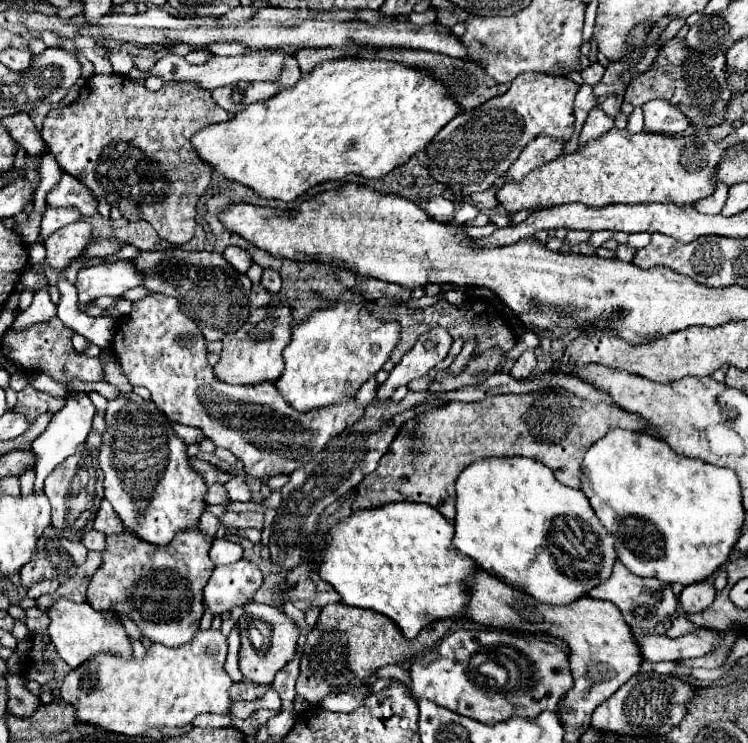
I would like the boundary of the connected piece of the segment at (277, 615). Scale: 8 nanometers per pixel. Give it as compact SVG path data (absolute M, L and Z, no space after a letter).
M247 603L243 607L243 615L237 621L239 635L241 635L241 649L239 649L239 669L243 677L255 681L255 683L273 683L275 673L283 669L295 655L297 639L299 639L299 627L293 623L293 619L281 611L277 611L273 605L263 603Z

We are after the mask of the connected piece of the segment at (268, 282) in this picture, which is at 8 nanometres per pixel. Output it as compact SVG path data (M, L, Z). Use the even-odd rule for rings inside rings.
M267 269L265 273L263 273L263 279L261 279L261 285L271 293L271 295L275 295L275 293L279 293L279 289L281 289L281 277L277 275L277 271L271 271L271 269Z

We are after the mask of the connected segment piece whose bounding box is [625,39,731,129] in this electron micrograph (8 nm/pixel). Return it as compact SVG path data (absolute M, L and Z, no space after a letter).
M671 39L657 55L649 71L635 77L627 85L625 101L641 107L647 101L663 99L681 109L681 113L691 121L691 127L717 127L725 121L727 103L731 99L731 87L727 83L725 55L701 55L697 51L687 51L683 41Z

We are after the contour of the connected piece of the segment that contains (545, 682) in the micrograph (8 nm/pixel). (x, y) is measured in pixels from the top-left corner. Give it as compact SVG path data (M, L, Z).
M459 629L449 633L439 643L439 647L433 647L431 651L423 653L423 657L417 659L409 671L413 679L411 691L417 697L425 697L445 709L451 709L459 715L471 717L487 725L495 725L511 717L537 717L543 711L555 713L559 701L573 687L567 653L561 647L545 641L527 641L507 631L487 631L487 629L479 631Z

